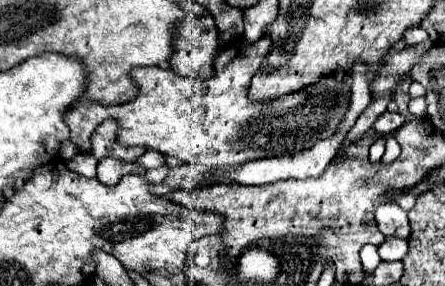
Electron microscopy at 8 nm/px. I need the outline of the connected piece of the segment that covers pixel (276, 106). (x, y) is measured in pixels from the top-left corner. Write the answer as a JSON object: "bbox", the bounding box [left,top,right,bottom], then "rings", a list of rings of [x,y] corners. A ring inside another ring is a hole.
{"bbox":[64,35,350,169],"rings":[[[262,35],[254,43],[244,39],[228,43],[214,61],[216,75],[212,79],[190,79],[170,69],[138,67],[132,71],[132,79],[140,87],[140,95],[134,101],[102,105],[84,99],[66,111],[64,119],[70,127],[70,139],[80,151],[90,153],[90,135],[94,129],[106,119],[116,119],[120,125],[118,141],[122,145],[150,147],[162,155],[212,169],[268,155],[304,151],[316,141],[332,137],[350,105],[350,75],[320,77],[316,85],[308,85],[308,89],[300,89],[300,93],[254,103],[248,99],[248,85],[260,69],[270,45],[272,41],[268,35]]]}

